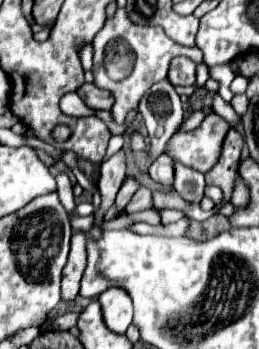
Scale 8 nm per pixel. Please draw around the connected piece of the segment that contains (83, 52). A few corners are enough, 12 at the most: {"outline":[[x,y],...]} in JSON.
{"outline":[[92,43],[78,47],[84,71],[92,67]]}

